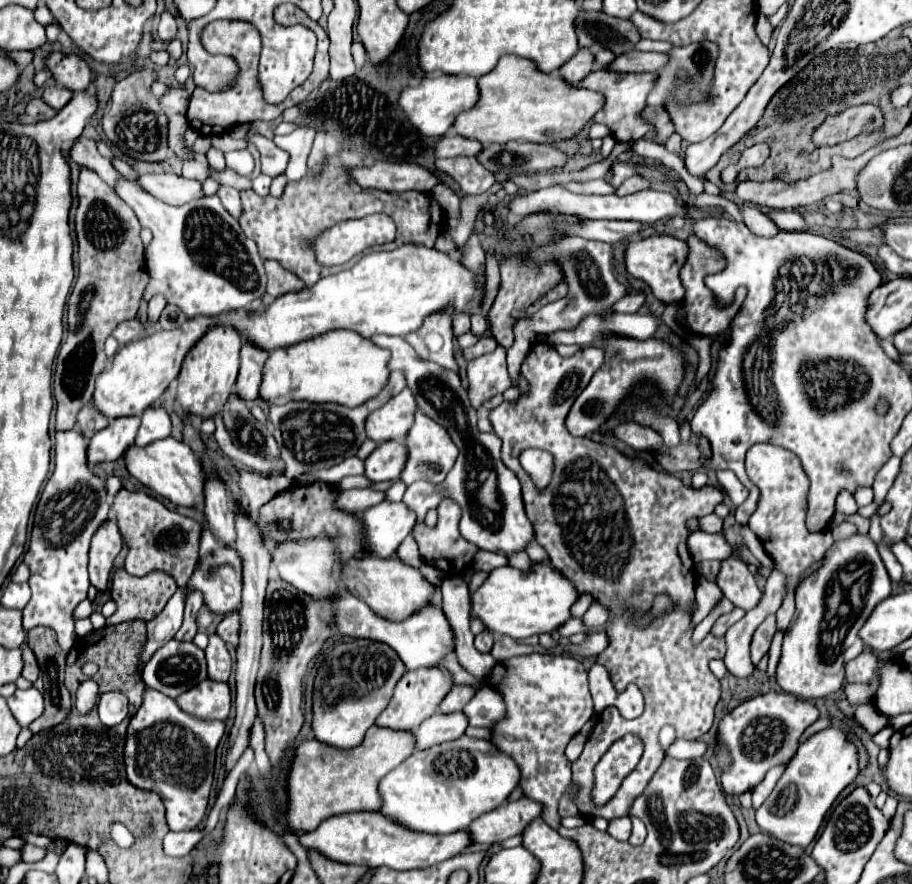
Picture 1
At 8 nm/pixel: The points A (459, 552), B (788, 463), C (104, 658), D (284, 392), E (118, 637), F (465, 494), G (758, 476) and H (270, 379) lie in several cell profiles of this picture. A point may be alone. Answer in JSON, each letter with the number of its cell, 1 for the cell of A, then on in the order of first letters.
{"A":1,"B":2,"C":3,"D":4,"E":3,"F":5,"G":2,"H":4}

